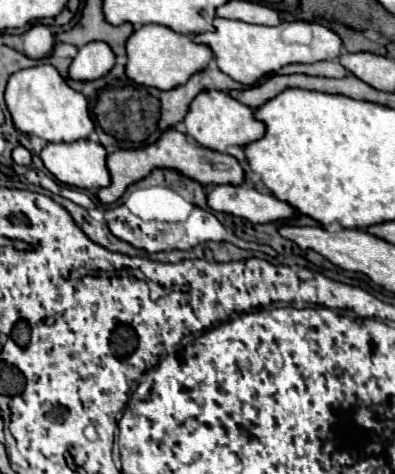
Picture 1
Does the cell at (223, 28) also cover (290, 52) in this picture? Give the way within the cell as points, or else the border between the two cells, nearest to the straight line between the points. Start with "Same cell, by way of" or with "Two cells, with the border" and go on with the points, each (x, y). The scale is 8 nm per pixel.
Same cell, by way of (254, 51)

